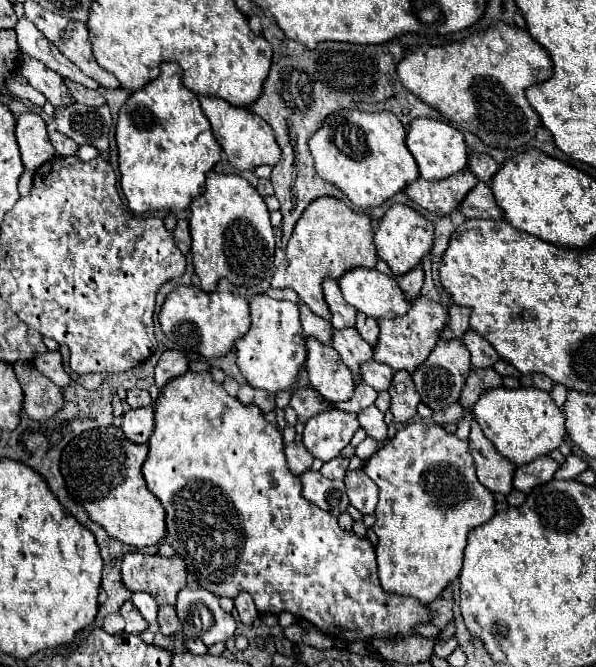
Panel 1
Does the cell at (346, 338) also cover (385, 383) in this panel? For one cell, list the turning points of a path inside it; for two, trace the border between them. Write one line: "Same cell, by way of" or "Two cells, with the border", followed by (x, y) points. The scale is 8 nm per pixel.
Two cells, with the border (364, 382), (361, 372), (362, 366), (365, 363), (374, 360)

